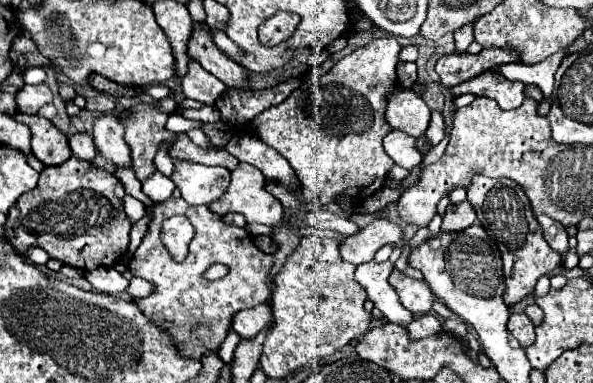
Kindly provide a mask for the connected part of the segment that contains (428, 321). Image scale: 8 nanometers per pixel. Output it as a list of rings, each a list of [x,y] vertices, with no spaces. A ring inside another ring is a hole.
[[[427,313],[427,315],[423,315],[423,317],[417,317],[417,319],[413,319],[413,321],[407,325],[407,333],[409,333],[411,341],[425,339],[425,337],[437,335],[437,333],[441,333],[441,331],[443,331],[441,321],[439,321],[435,315],[431,315],[431,313]]]

